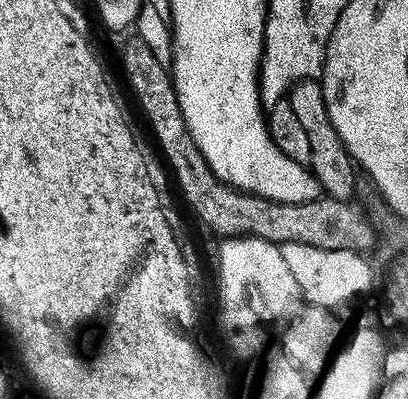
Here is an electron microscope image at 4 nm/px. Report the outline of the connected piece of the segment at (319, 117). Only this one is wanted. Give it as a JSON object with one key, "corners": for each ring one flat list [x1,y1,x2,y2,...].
{"corners":[[306,79,297,82,289,90,287,100,292,111,295,111,300,126,304,128,304,133,308,136,308,145,311,146,308,168,316,177,322,190,331,197,352,198,354,196,353,188,357,185,358,177,355,172,355,162,345,149,345,144,339,139,339,131,335,131,335,127,331,127,331,119,327,115,327,103,323,99,320,80]]}

